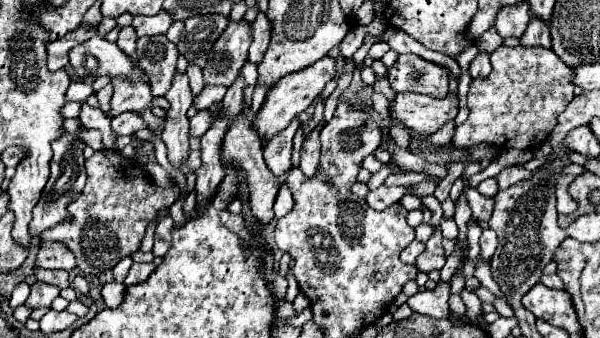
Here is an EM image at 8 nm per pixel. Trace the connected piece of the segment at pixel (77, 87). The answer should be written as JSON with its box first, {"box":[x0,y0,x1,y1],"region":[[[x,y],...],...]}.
{"box":[65,82,91,102],"region":[[[73,82],[67,90],[67,96],[65,100],[77,100],[77,102],[85,102],[89,96],[91,96],[91,86],[85,84],[85,82]]]}

